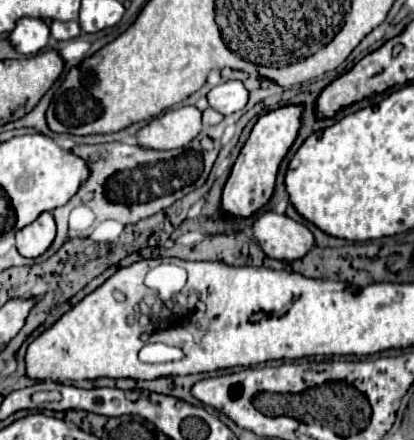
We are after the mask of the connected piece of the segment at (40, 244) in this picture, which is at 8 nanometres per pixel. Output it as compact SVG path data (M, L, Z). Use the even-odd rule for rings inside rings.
M50 212L40 214L32 224L16 232L16 248L24 258L42 256L54 242L56 222Z

